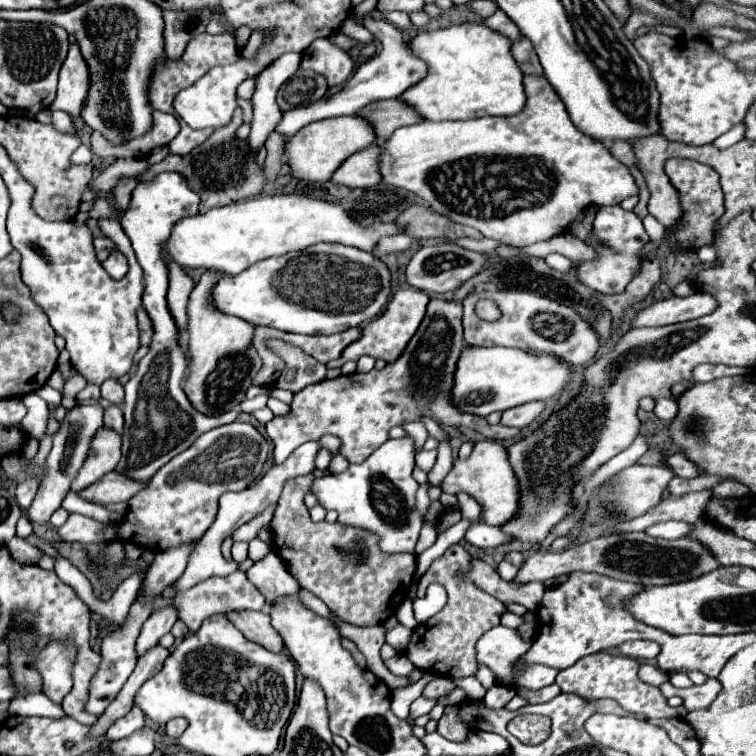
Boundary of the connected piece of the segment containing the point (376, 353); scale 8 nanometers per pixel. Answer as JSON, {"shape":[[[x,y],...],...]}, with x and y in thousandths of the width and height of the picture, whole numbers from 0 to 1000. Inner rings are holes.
{"shape":[[[529,382],[529,385],[524,385],[519,390],[513,406],[511,406],[511,411],[508,411],[508,417],[503,417],[495,425],[489,425],[479,435],[476,448],[471,448],[468,454],[463,454],[444,478],[437,478],[434,480],[434,485],[450,485],[458,478],[474,478],[479,470],[489,470],[495,475],[508,475],[511,480],[519,480],[521,475],[526,475],[526,470],[537,459],[537,454],[550,440],[556,425],[561,422],[563,403],[566,403],[566,390],[558,388],[558,385],[553,385],[553,382]]]}

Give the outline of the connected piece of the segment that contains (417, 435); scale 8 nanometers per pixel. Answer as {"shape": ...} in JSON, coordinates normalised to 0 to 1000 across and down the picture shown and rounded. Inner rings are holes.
{"shape":[[[550,557],[550,560],[540,560],[540,562],[534,562],[534,567],[545,575],[545,581],[550,583],[550,591],[553,591],[553,597],[556,597],[556,594],[558,594],[558,589],[563,586],[563,581],[569,578],[569,573],[566,573],[563,562],[561,562],[561,560],[556,560],[556,557]]]}

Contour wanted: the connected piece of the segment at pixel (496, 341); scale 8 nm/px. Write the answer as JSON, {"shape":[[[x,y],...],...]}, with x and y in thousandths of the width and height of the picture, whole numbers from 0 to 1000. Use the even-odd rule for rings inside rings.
{"shape":[[[627,385],[611,398],[611,403],[614,403],[614,451],[619,456],[632,456],[632,459],[667,456],[667,459],[685,459],[706,467],[733,467],[770,485],[780,483],[794,462],[794,448],[788,438],[757,406],[706,390],[701,385],[653,385],[653,388]],[[632,396],[651,396],[664,414],[661,422],[659,425],[635,422],[627,414]]]}

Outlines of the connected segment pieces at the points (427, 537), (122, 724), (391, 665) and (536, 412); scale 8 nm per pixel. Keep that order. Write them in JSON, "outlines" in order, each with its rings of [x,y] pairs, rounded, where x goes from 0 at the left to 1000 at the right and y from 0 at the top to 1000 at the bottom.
{"outlines":[[[[561,692],[558,705],[556,705],[556,713],[553,713],[553,721],[550,721],[548,731],[550,731],[550,734],[556,734],[561,726],[566,726],[566,724],[569,724],[569,721],[577,716],[577,710],[579,710],[577,700],[574,700],[571,694],[563,694],[563,692]]],[[[176,934],[167,948],[159,948],[159,951],[153,951],[153,954],[146,959],[143,975],[151,978],[151,980],[153,980],[153,978],[164,978],[164,975],[169,975],[169,972],[175,972],[175,970],[180,970],[180,967],[185,967],[185,964],[190,964],[190,962],[193,962],[193,948],[190,948],[190,943],[185,940],[183,934]]],[[[529,872],[529,874],[508,874],[511,882],[521,890],[521,893],[529,893],[529,896],[537,896],[542,893],[542,888],[548,885],[548,880],[542,880],[540,872]]],[[[714,530],[701,533],[701,536],[688,536],[685,541],[667,544],[664,562],[672,562],[672,565],[696,565],[704,557],[709,557],[717,549],[717,544],[720,544],[720,533],[714,533]]]]}

